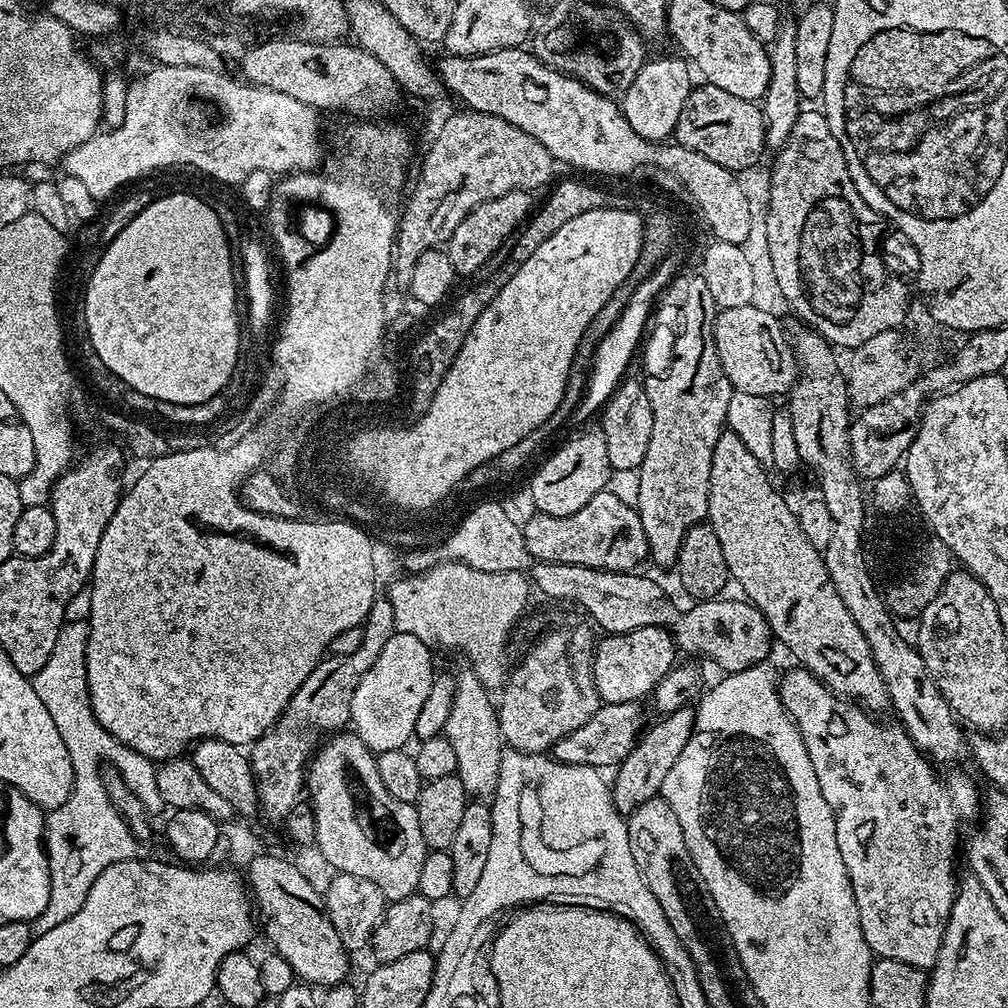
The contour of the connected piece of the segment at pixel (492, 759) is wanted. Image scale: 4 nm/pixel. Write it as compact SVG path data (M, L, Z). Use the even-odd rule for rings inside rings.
M467 671L455 673L454 707L450 710L450 718L446 718L443 735L448 737L450 746L454 746L458 758L455 775L460 777L462 786L466 786L469 797L488 798L498 786L498 770L506 745L500 733L500 713L493 697L492 700L488 697L489 685L483 684L475 671Z

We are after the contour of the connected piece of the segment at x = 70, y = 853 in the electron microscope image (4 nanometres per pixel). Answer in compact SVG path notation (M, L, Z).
M87 620L66 622L58 630L58 639L54 641L54 650L50 650L50 658L46 658L46 666L31 677L34 694L42 698L42 706L46 706L50 718L54 718L54 726L58 726L58 734L62 734L62 742L66 742L74 770L72 793L62 806L51 809L46 816L44 851L48 854L50 870L50 902L46 902L46 910L42 910L38 918L30 921L37 933L50 930L58 926L58 922L66 922L66 918L78 914L82 902L86 902L86 894L90 894L90 886L94 886L94 878L98 878L106 866L137 855L138 841L110 798L100 764L111 766L149 813L155 814L165 807L158 790L157 765L118 742L94 718L86 678L87 642Z

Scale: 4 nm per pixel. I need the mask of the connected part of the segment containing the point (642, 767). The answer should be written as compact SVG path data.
M685 706L661 715L659 719L661 720L657 724L649 723L643 729L630 754L626 754L626 758L615 769L616 777L611 777L612 801L625 818L631 816L632 812L638 810L638 806L642 806L644 802L650 802L650 798L663 793L666 774L670 774L674 762L678 762L678 754L682 754L684 747L694 739L695 707Z

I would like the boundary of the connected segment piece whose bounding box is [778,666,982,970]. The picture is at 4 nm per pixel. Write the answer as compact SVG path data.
M792 666L785 676L779 677L778 687L782 706L796 724L796 729L802 734L806 754L810 754L810 762L814 766L814 775L818 778L818 786L822 786L822 798L826 798L830 810L836 814L838 851L842 853L842 862L846 862L846 874L850 878L850 886L854 890L854 902L858 902L858 918L862 922L862 934L870 946L873 957L882 960L894 958L894 962L906 962L915 968L931 970L936 964L938 950L942 946L944 927L950 918L950 910L958 887L957 877L952 877L952 859L956 856L956 843L960 840L960 824L966 823L967 820L972 819L975 815L977 817L981 813L982 792L979 792L975 782L966 776L952 776L943 784L936 777L935 770L937 771L937 769L934 767L933 761L912 744L911 737L903 727L897 726L895 723L893 723L894 725L875 724L867 716L869 713L859 703L831 692L813 672L808 672L799 666Z

